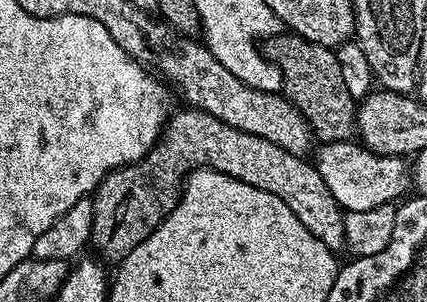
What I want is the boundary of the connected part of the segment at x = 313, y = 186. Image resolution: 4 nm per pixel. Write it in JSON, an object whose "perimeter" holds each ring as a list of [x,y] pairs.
{"perimeter":[[[187,106],[184,109],[184,112],[176,111],[166,121],[167,129],[164,132],[162,129],[158,133],[151,149],[143,157],[137,162],[110,172],[93,193],[95,217],[93,218],[90,243],[93,248],[95,244],[96,250],[100,252],[98,255],[108,265],[118,265],[120,260],[124,260],[133,250],[137,250],[137,246],[141,246],[141,242],[145,242],[145,238],[149,238],[149,234],[153,234],[156,226],[179,204],[179,193],[183,191],[187,177],[192,172],[199,171],[200,168],[211,168],[214,172],[229,174],[249,186],[257,186],[257,190],[265,190],[269,194],[281,198],[281,202],[285,202],[285,206],[289,206],[289,210],[293,210],[293,214],[297,214],[300,222],[330,252],[339,254],[346,249],[345,226],[343,225],[344,209],[340,208],[337,198],[333,198],[329,186],[325,186],[325,178],[321,178],[321,174],[310,159],[289,154],[289,150],[281,150],[281,146],[277,146],[265,138],[257,138],[253,134],[245,134],[241,130],[230,128],[225,122],[213,118],[213,114],[201,112],[198,108]]]}

